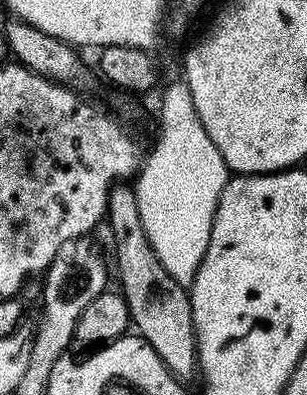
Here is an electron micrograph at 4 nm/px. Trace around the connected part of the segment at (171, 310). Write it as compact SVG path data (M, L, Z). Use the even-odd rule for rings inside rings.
M127 183L116 184L111 190L107 200L106 224L111 224L111 237L115 240L115 253L119 258L113 261L113 265L119 268L119 281L123 297L127 301L131 324L134 332L140 337L144 337L161 355L165 367L177 378L188 379L195 377L199 363L199 344L195 341L195 324L193 323L193 311L191 310L191 294L185 288L184 282L175 281L165 271L165 267L157 259L149 239L145 235L145 227L141 223L141 211L137 211L137 199L135 198L134 188Z

